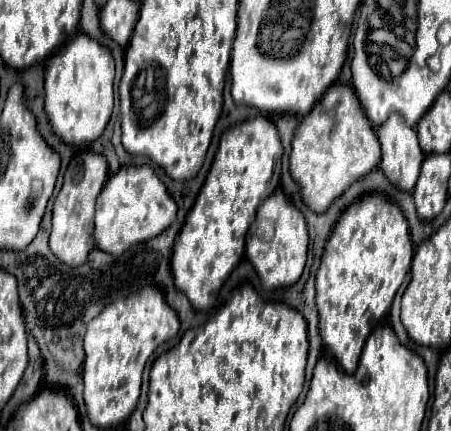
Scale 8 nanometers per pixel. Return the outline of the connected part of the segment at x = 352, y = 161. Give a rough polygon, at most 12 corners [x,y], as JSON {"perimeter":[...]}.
{"perimeter":[[334,83],[292,139],[290,175],[326,211],[382,157],[358,95]]}

